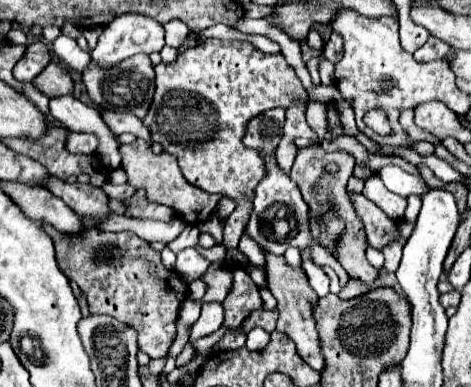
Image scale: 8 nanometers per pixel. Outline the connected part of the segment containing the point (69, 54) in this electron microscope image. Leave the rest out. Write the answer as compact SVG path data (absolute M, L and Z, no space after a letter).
M60 34L54 42L52 42L52 50L54 54L68 66L74 70L84 70L86 64L90 62L90 52L82 50L74 38L68 38L64 34Z

